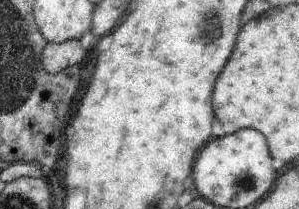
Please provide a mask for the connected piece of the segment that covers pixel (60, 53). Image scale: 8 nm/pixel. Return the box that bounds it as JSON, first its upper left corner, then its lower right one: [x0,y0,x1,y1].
[41,39,88,75]

